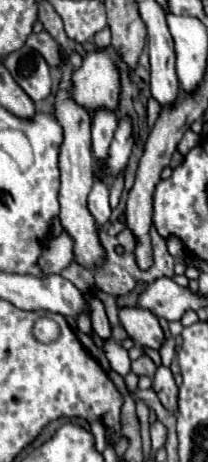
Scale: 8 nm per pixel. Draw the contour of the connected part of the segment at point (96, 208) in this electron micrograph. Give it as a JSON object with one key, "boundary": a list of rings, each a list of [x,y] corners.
{"boundary":[[[95,182],[93,184],[93,190],[89,194],[89,200],[87,200],[87,206],[89,206],[89,212],[91,216],[95,218],[95,224],[97,228],[101,228],[109,216],[111,216],[111,208],[109,208],[109,188],[105,182]]]}

